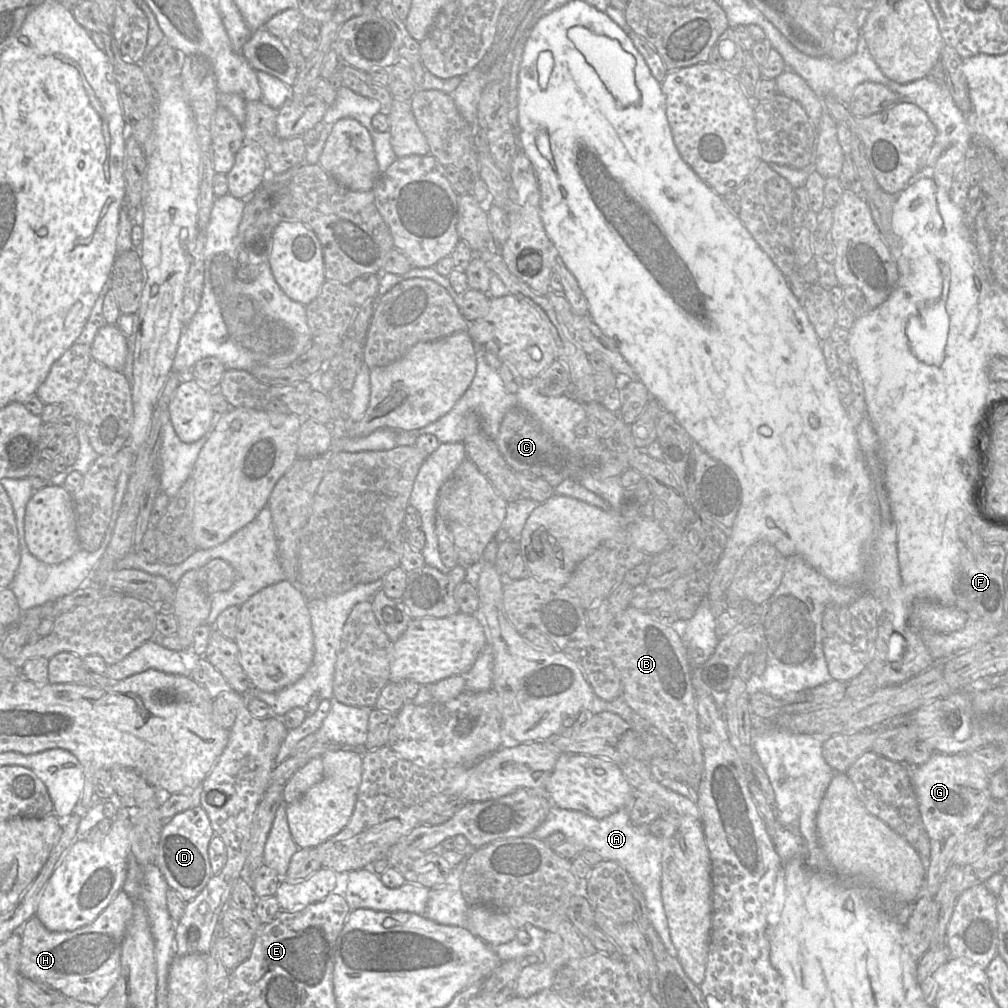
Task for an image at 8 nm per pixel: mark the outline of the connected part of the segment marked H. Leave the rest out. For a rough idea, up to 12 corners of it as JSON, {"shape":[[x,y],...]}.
{"shape":[[134,900],[51,932],[32,917],[19,974],[97,1006],[121,974]]}

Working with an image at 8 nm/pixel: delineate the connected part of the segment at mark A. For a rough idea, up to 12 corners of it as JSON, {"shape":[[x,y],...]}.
{"shape":[[552,804],[530,835],[565,840],[625,868],[676,956],[662,891],[662,841],[629,808],[602,819]]}

